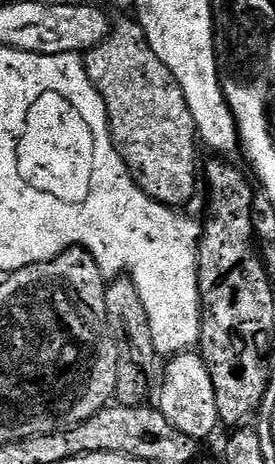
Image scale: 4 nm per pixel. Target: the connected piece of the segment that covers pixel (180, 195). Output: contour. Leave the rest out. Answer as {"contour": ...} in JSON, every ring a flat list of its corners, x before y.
{"contour":[[129,19,129,21,117,20,113,24,112,31,109,33,107,39,102,44,95,45,93,49,89,49,87,53,83,54,83,59,84,66,94,83,94,87,102,95,102,99,106,103,108,126,110,127,110,135,112,136,114,147,118,151,118,155,126,163,126,167,130,171,134,183,142,192,150,195,150,199,154,199,158,203,169,207,184,207,184,204,196,193,196,177,198,181,198,169,196,173,196,145,198,146,198,138,196,136,194,115,190,115,190,107,186,103,186,95,182,95,182,87,178,83,178,79,174,79,170,67,166,67,166,63,162,63,162,59,158,59,158,55,154,55,150,43,146,39,146,31,142,31,140,22,135,19]]}

